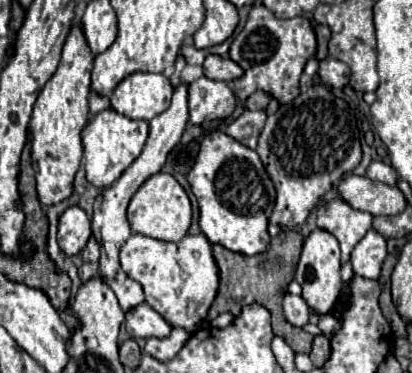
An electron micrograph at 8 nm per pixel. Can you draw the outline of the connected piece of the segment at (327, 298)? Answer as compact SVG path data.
M314 229L306 239L300 255L300 263L296 269L296 281L302 285L302 297L316 313L330 313L336 305L336 299L342 289L342 277L340 277L340 243L338 239L328 233L326 229Z

